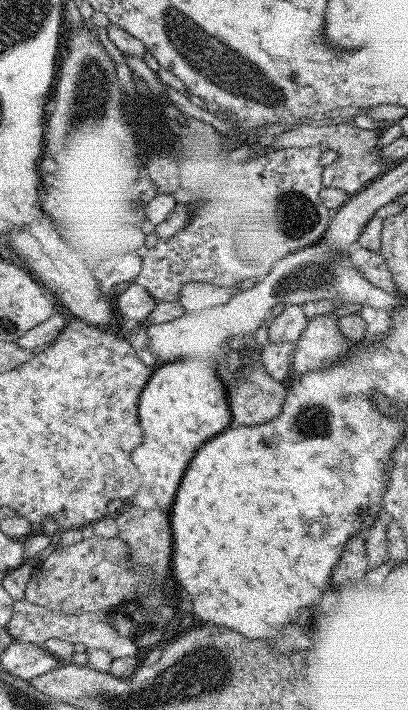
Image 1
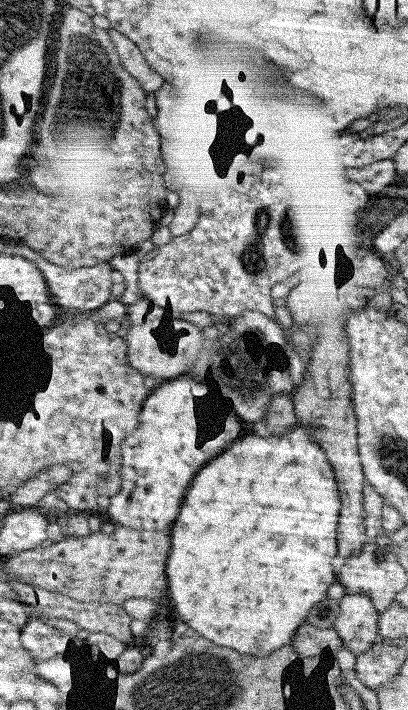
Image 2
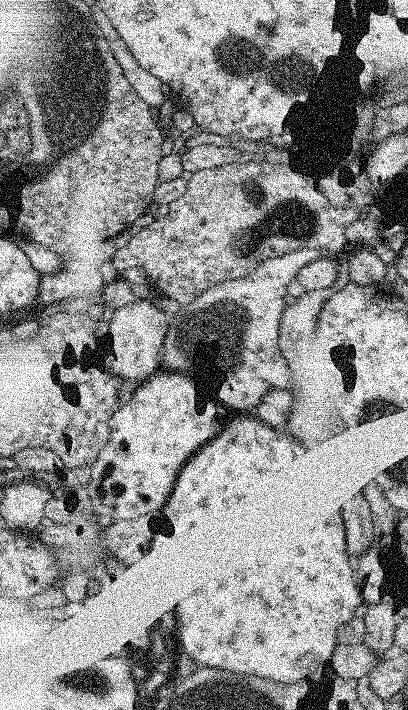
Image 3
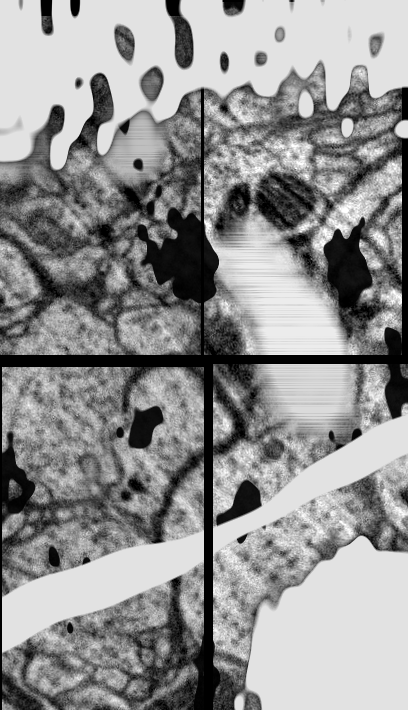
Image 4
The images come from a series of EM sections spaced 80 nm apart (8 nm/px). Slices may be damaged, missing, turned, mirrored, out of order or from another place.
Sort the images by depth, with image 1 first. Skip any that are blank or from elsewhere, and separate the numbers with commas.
1, 4, 2, 3

